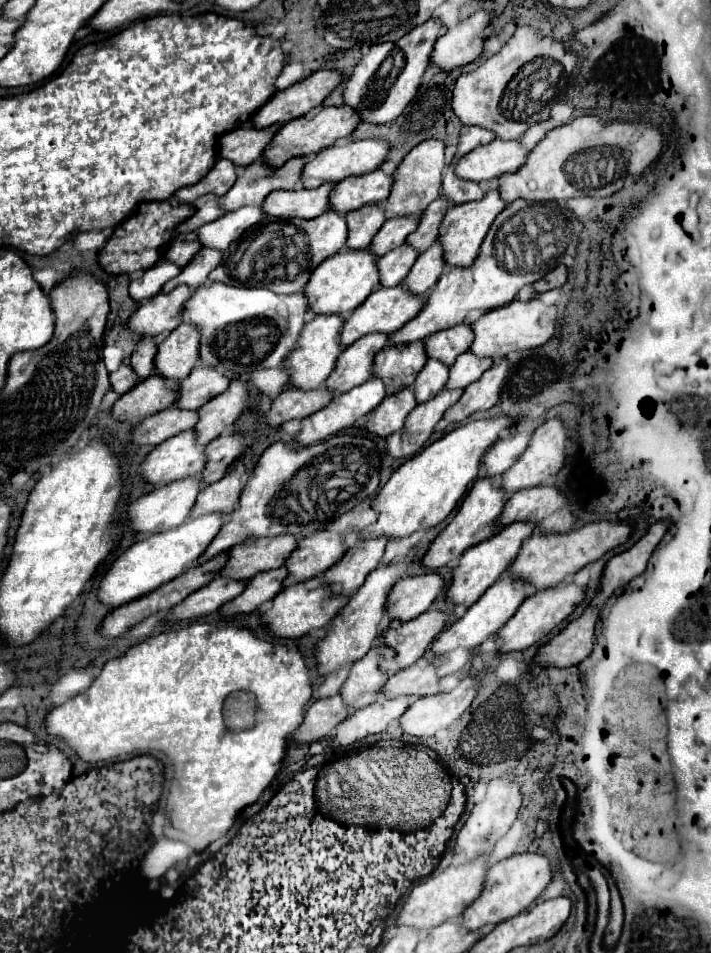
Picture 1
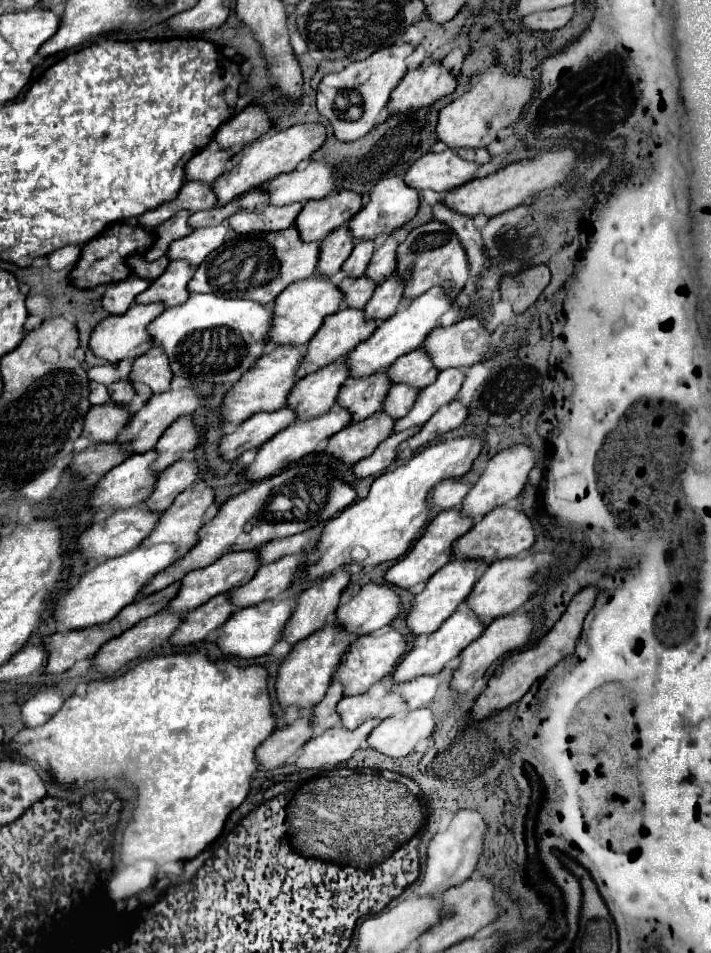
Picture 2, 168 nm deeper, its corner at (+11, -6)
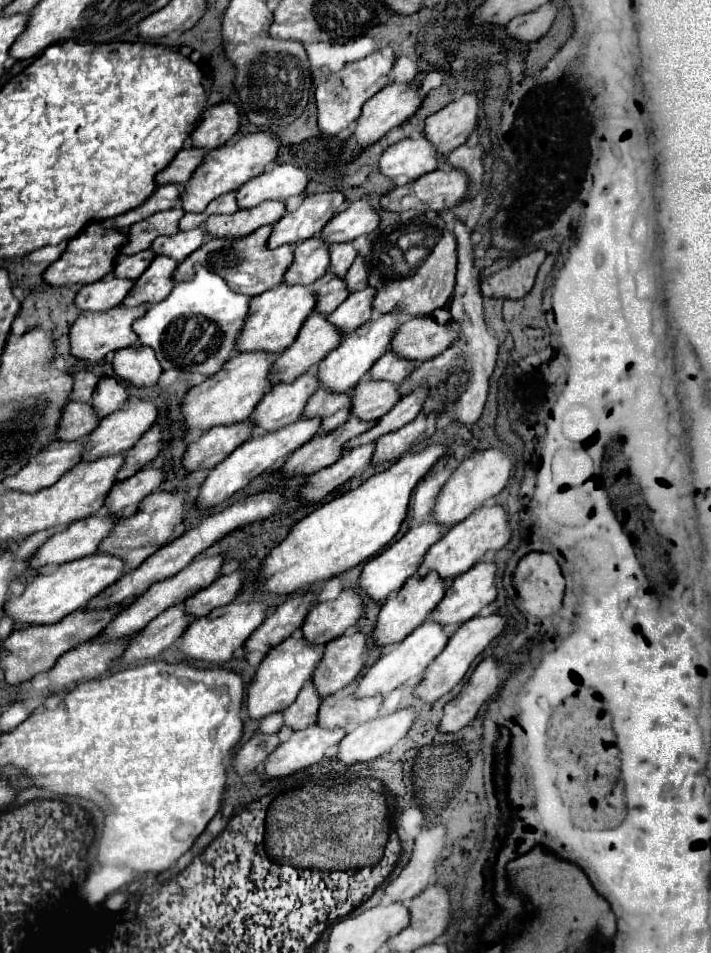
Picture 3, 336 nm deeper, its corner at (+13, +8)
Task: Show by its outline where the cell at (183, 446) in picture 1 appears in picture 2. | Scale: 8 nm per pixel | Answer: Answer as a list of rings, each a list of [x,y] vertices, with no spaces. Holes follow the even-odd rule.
[[[152,449],[148,453],[132,455],[124,463],[116,465],[92,493],[94,509],[128,509],[134,505],[146,503],[156,487],[158,471],[152,469],[152,463],[158,459],[158,453]]]

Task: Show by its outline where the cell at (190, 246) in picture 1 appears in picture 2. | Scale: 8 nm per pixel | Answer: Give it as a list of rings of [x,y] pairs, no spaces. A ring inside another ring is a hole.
[[[134,255],[134,257],[128,259],[128,265],[134,269],[134,273],[136,273],[138,277],[144,277],[144,279],[150,279],[150,281],[156,281],[156,279],[166,271],[168,263],[170,263],[168,255],[162,255],[162,257],[156,259],[156,261],[146,261],[146,259],[140,257],[140,255]]]

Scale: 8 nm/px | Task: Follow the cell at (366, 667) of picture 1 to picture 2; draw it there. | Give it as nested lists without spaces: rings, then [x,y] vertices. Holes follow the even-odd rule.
[[[332,681],[326,697],[312,711],[312,715],[314,715],[312,721],[316,723],[318,731],[326,731],[330,727],[340,725],[340,715],[336,711],[336,705],[342,697],[344,697],[344,685],[338,683],[338,681]]]

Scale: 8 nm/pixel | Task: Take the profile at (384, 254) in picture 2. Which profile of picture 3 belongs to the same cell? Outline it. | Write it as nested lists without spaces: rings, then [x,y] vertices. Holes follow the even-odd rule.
[[[356,257],[352,267],[348,269],[348,273],[344,275],[346,289],[350,289],[350,293],[352,291],[362,291],[366,287],[366,277],[368,277],[368,267],[364,263],[364,257]]]

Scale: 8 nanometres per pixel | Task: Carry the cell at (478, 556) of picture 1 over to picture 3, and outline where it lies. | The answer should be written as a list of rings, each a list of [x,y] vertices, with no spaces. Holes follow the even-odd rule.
[[[428,573],[424,579],[408,579],[404,587],[392,599],[386,599],[386,603],[382,605],[374,625],[374,643],[378,647],[384,647],[402,641],[408,633],[412,633],[418,625],[426,621],[432,609],[440,603],[442,595],[444,595],[444,581],[436,573]]]

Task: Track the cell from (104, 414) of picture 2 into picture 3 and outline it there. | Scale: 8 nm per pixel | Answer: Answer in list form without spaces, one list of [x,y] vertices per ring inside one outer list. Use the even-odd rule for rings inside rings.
[[[70,401],[62,411],[62,421],[58,421],[58,441],[84,439],[96,429],[98,423],[100,417],[90,405]]]

